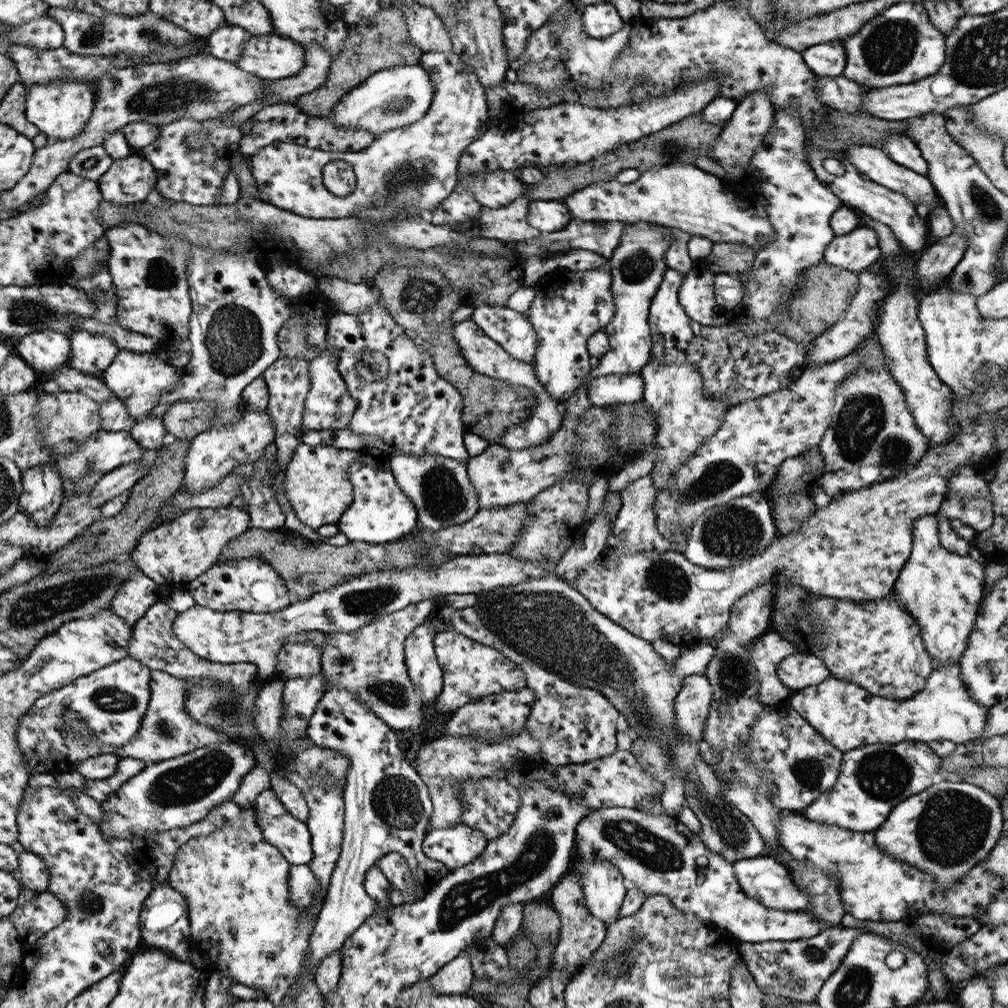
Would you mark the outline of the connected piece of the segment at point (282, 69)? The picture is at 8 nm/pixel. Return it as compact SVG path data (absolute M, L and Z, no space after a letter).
M270 33L251 35L235 65L258 78L290 78L303 70L307 52L300 43Z

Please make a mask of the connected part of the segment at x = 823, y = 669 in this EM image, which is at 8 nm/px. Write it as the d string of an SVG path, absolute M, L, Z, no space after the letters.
M794 653L783 658L777 666L779 681L793 691L811 689L824 682L829 673L829 668L817 653Z

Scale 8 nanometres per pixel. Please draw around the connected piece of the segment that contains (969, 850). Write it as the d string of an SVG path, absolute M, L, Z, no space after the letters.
M937 779L924 792L910 796L898 806L894 806L882 826L874 832L878 849L900 862L908 863L931 874L938 886L945 891L967 875L973 866L987 858L1001 838L1002 826L1004 826L1002 805L998 799L969 783Z

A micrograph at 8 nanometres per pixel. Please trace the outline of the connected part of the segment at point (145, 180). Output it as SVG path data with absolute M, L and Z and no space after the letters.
M139 153L113 159L110 168L97 180L103 200L116 205L142 202L151 197L157 172Z

